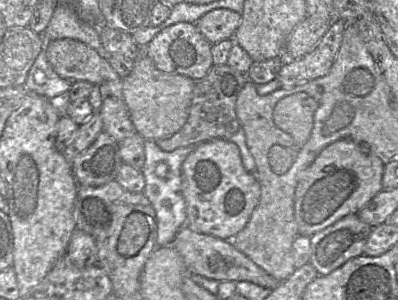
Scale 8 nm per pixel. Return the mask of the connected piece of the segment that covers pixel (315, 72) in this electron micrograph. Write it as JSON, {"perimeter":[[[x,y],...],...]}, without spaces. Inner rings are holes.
{"perimeter":[[[334,18],[317,46],[309,54],[287,60],[277,74],[281,89],[290,89],[327,75],[340,48],[345,22]]]}

